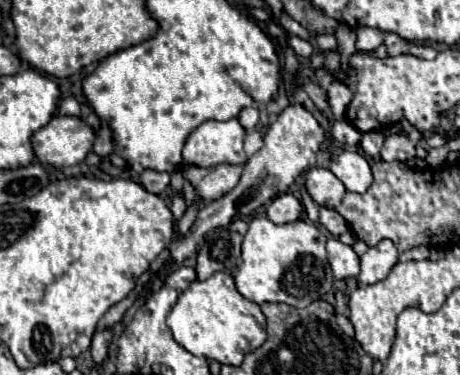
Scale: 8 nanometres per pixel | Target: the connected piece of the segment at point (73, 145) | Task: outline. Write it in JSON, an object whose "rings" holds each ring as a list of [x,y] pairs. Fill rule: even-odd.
{"rings":[[[54,115],[48,125],[40,127],[32,135],[32,149],[36,159],[42,165],[52,165],[52,167],[68,167],[82,163],[84,157],[92,151],[92,141],[94,141],[94,131],[80,121],[78,117],[64,117],[64,115]]]}

